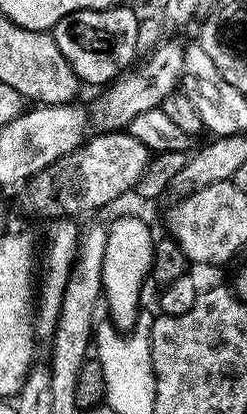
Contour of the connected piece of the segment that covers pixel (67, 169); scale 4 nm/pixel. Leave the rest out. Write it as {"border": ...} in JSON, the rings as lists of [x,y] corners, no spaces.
{"border":[[[99,131],[94,135],[88,136],[78,149],[57,158],[22,186],[25,208],[32,209],[39,216],[47,217],[46,219],[79,219],[82,213],[91,213],[94,209],[103,211],[112,199],[134,190],[149,160],[147,147],[128,131]]]}

